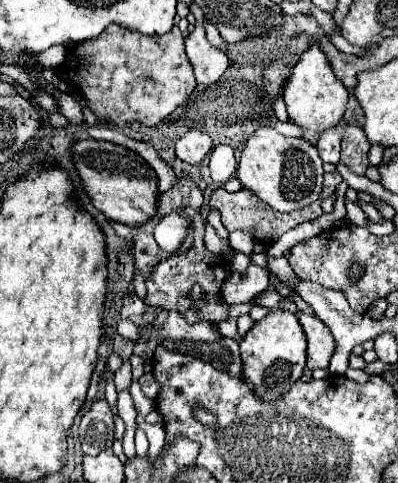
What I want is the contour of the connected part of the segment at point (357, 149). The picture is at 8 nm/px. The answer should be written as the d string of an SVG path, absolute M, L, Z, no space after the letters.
M350 125L342 137L342 163L356 175L366 175L370 167L368 161L370 141L364 137L364 131L356 125Z

